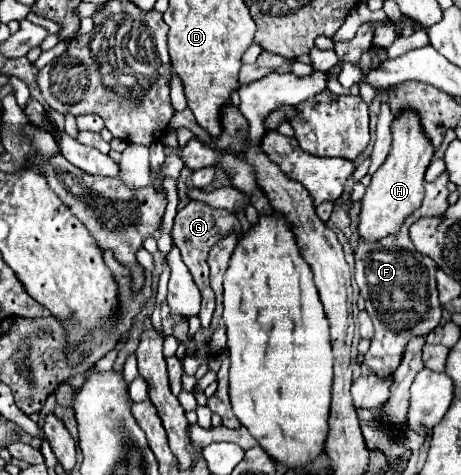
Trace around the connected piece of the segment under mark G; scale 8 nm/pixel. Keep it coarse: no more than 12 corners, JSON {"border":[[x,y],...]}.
{"border":[[191,200],[175,216],[173,242],[201,290],[201,328],[215,296],[207,252],[229,234],[243,236],[233,212]]}

